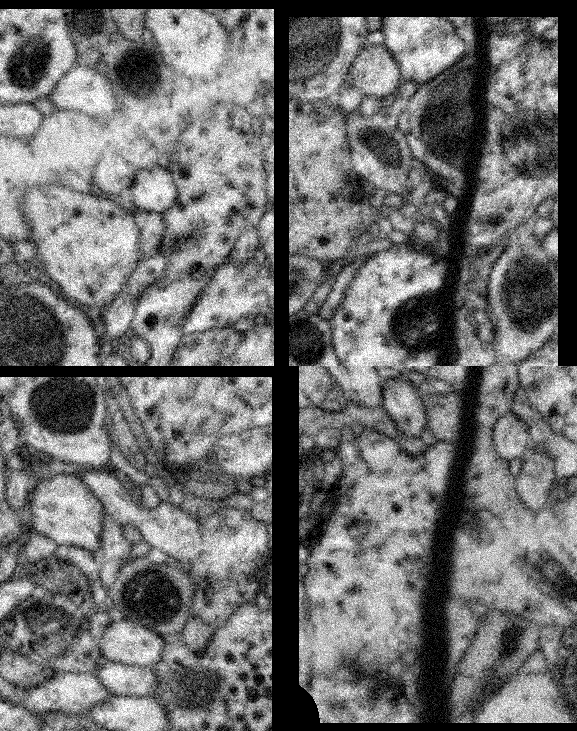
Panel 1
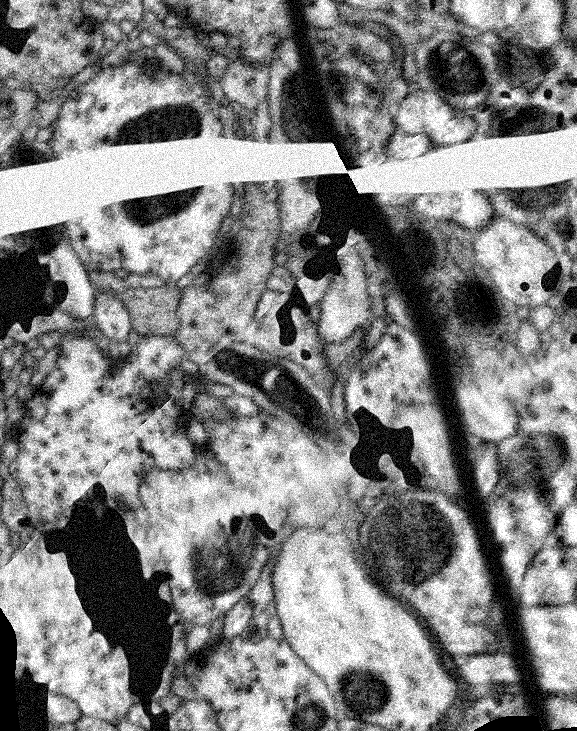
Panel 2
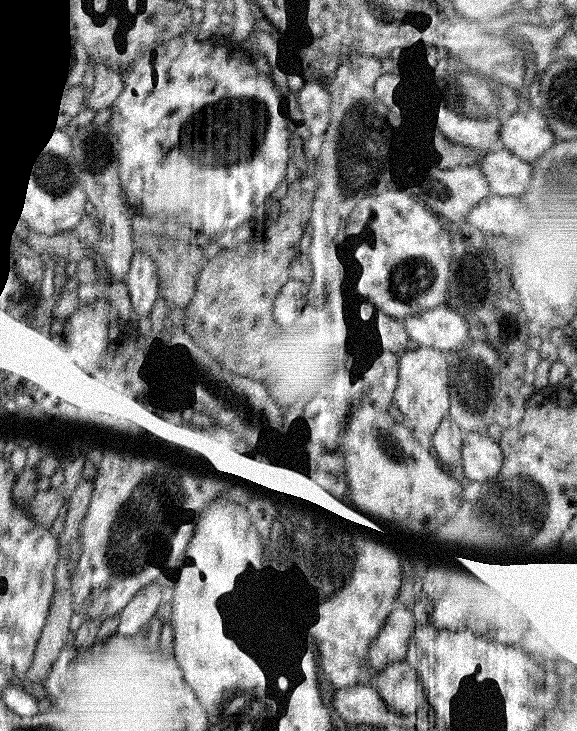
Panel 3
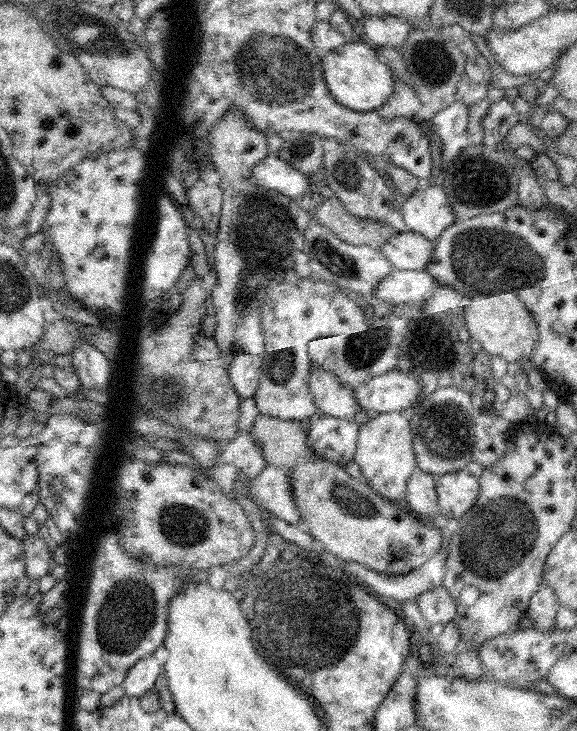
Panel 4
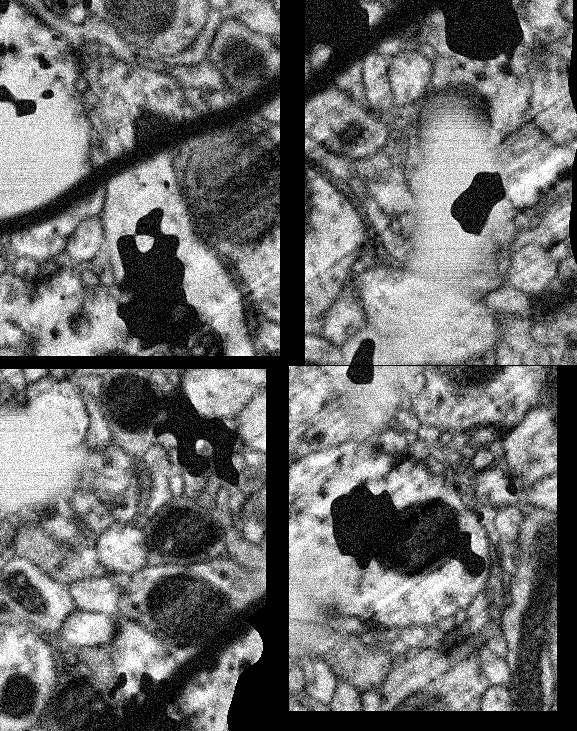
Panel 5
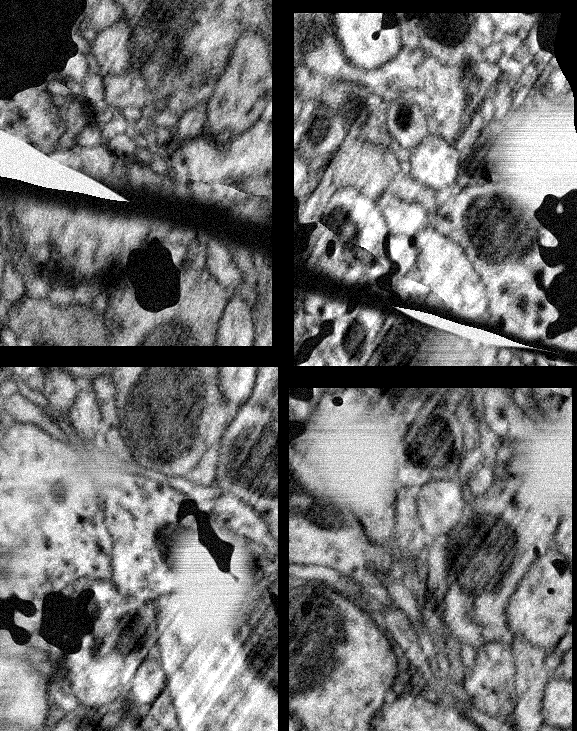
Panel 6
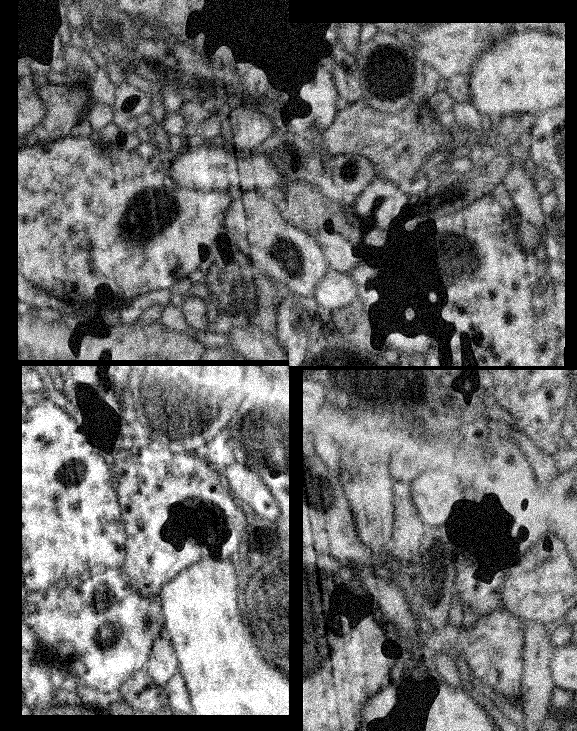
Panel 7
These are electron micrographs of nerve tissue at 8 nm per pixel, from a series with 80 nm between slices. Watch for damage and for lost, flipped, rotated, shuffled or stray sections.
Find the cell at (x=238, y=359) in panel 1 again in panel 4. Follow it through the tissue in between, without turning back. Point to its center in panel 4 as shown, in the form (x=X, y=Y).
(x=574, y=675)

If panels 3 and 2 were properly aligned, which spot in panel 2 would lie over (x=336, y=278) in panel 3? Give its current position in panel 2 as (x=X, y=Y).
(x=352, y=258)

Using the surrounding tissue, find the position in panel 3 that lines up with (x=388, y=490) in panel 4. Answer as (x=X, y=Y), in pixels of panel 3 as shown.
(x=415, y=433)

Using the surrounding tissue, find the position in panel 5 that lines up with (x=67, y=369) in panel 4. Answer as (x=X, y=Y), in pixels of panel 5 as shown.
(x=294, y=667)

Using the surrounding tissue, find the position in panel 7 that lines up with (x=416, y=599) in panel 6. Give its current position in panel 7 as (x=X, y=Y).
(x=419, y=587)

